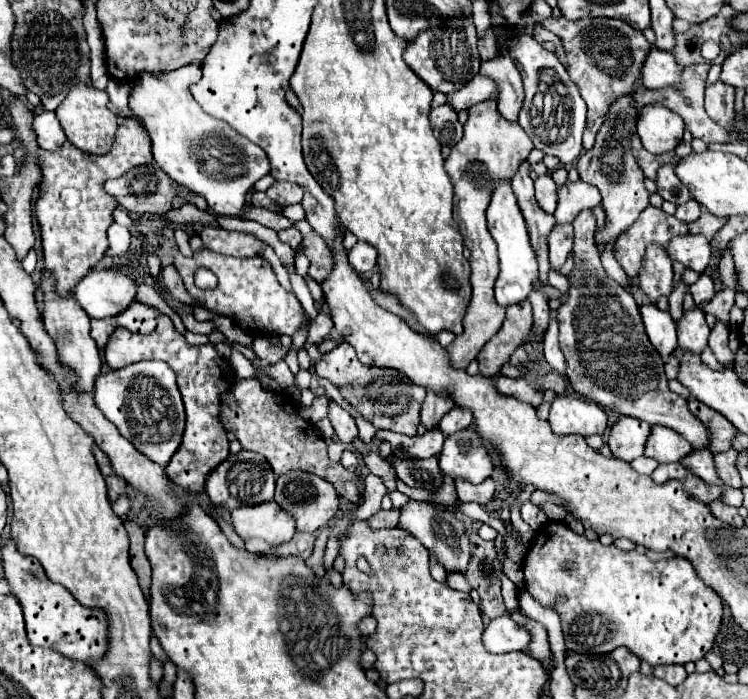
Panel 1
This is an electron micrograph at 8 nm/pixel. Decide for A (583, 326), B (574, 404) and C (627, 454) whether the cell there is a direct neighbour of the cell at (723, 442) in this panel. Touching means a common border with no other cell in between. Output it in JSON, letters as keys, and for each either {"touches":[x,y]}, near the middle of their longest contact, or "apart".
{"A":{"touches":[700,421]},"B":"apart","C":"apart"}

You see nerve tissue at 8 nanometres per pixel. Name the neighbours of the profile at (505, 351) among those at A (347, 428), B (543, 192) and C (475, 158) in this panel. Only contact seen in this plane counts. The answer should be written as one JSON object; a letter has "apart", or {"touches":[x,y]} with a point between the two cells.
{"A":"apart","B":"apart","C":{"touches":[494,334]}}

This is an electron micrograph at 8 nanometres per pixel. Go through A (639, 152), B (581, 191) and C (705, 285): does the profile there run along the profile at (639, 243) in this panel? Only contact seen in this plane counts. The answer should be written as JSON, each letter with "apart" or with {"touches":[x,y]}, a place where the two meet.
{"A":"apart","B":"apart","C":"apart"}

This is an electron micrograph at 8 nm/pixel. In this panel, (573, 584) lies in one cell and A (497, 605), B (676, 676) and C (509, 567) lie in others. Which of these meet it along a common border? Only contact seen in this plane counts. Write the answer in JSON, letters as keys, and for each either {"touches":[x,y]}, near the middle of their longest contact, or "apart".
{"A":"apart","B":{"touches":[669,663]},"C":{"touches":[523,574]}}

